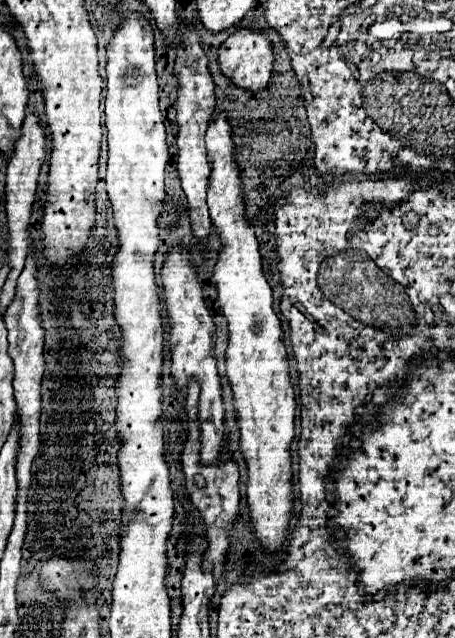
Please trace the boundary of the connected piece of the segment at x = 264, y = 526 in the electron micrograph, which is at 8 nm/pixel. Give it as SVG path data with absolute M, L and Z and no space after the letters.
M223 112L209 124L207 152L211 158L211 178L207 204L213 224L223 240L213 280L219 292L219 306L229 324L227 348L227 380L233 388L233 404L237 410L237 426L241 432L241 450L247 462L247 504L251 510L253 532L267 550L283 544L287 524L291 520L291 456L289 446L295 436L295 394L289 378L289 362L283 344L281 322L273 310L273 292L263 276L263 262L255 228L247 222L245 204L241 200L241 180L233 158L231 128Z

